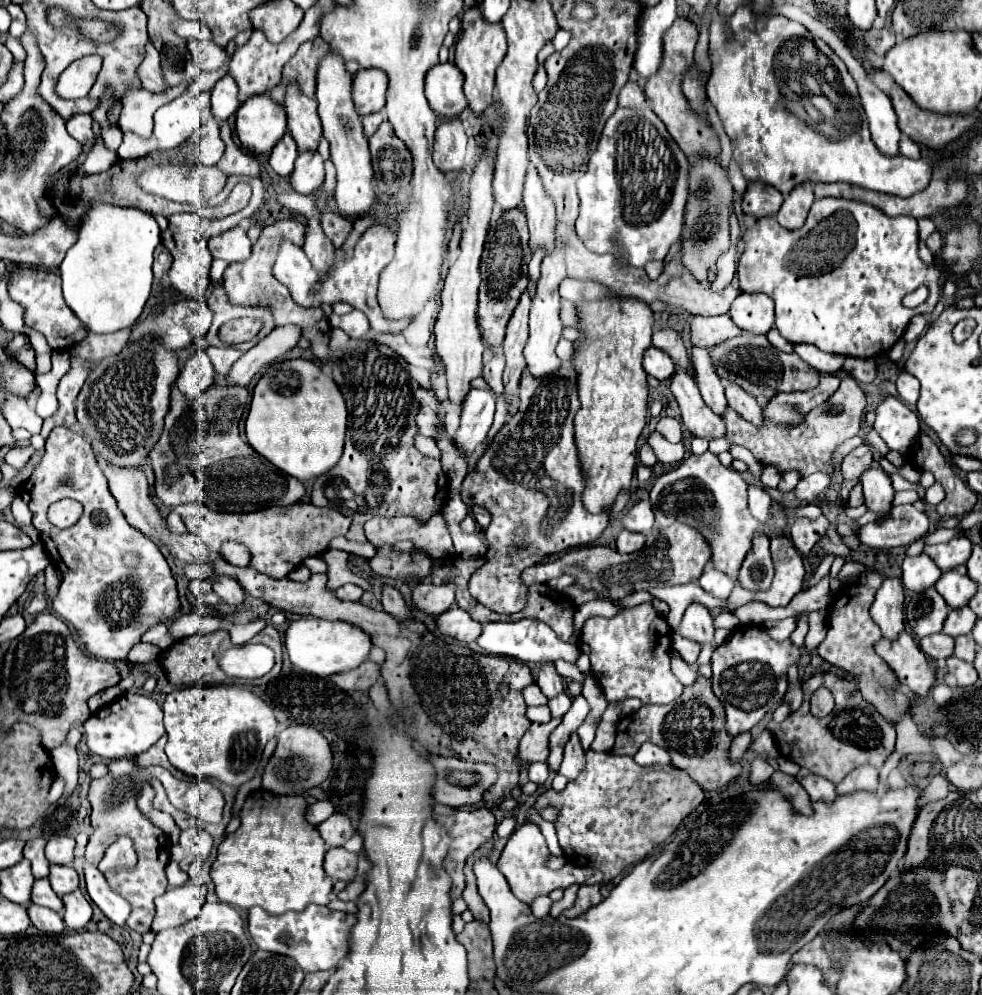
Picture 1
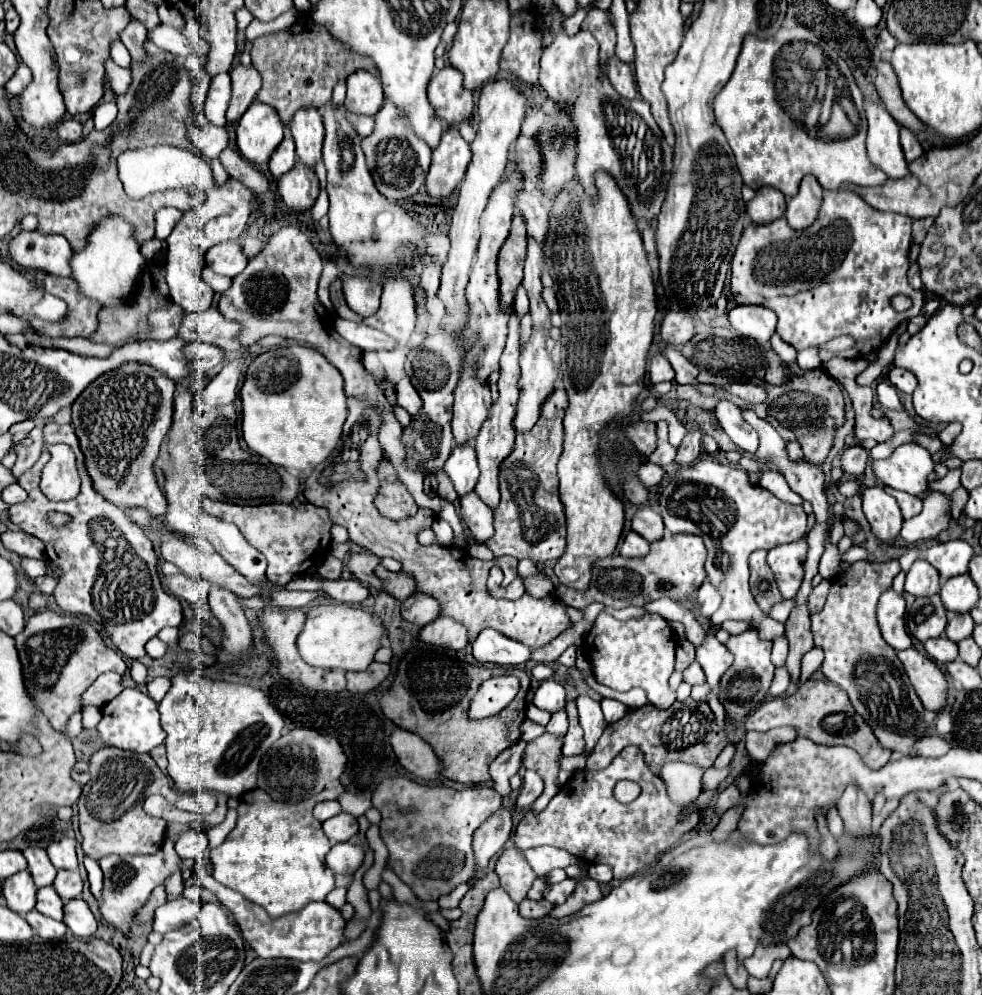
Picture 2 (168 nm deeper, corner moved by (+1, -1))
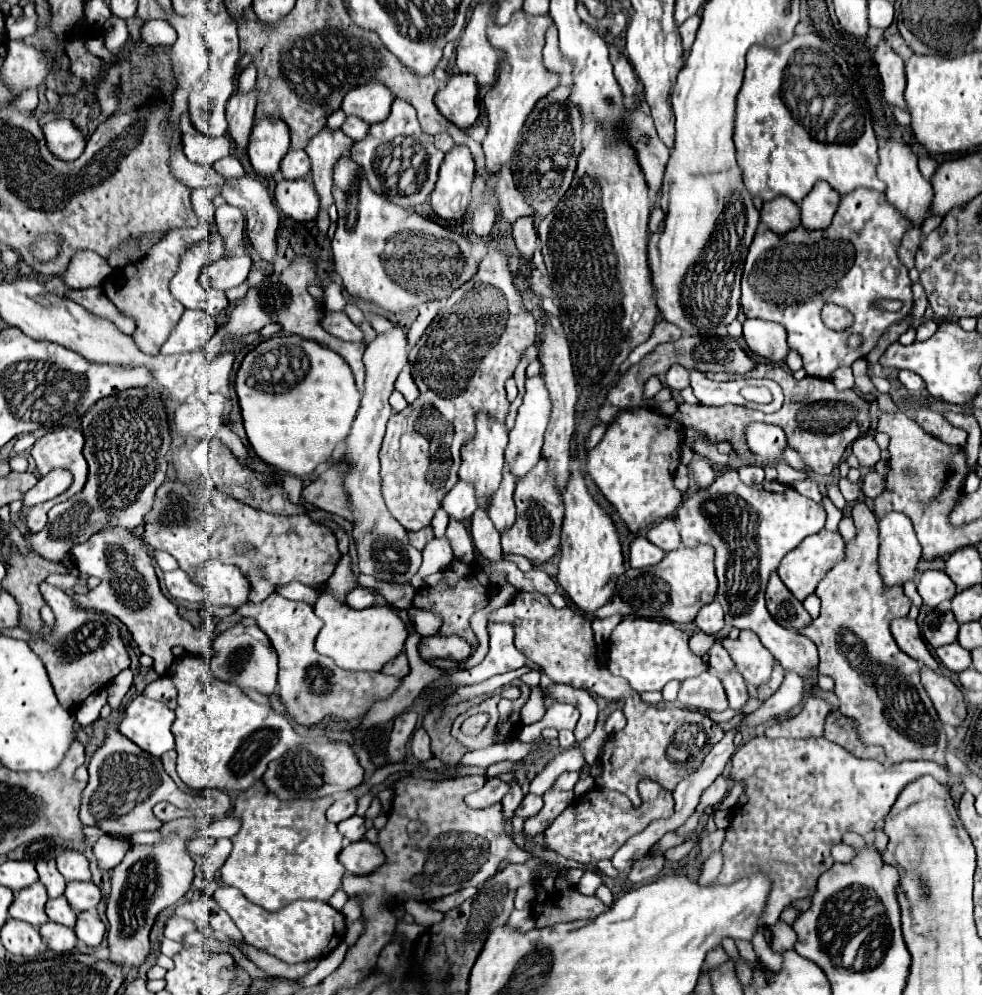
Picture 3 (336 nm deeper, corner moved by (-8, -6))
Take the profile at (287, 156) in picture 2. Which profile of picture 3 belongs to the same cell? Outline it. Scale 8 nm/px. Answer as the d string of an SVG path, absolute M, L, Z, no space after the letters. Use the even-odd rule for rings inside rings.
M290 149L282 163L280 163L280 171L284 175L284 179L300 179L306 177L310 173L310 161L306 151L302 149Z

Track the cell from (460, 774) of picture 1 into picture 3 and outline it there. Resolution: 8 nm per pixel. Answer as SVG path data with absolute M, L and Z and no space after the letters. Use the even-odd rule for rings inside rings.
M420 727L414 731L412 735L412 741L410 741L410 749L412 749L412 755L424 763L428 759L432 759L432 751L430 751L430 737L426 735L426 731Z

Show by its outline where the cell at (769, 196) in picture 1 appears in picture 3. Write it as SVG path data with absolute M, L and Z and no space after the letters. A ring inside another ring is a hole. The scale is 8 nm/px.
M776 197L762 205L760 221L774 233L786 233L800 225L800 209L792 199Z

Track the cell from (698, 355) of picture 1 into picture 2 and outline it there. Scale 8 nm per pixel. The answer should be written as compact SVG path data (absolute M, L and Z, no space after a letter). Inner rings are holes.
M719 402L715 408L715 416L719 420L719 424L723 426L723 430L727 432L727 436L745 452L753 454L759 446L759 436L757 430L753 430L753 426L749 426L743 416L741 416L741 408L729 402Z

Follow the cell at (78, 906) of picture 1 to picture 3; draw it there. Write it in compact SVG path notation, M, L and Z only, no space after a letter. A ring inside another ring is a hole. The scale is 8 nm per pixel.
M82 911L82 913L78 913L78 921L76 921L74 931L76 931L76 937L80 941L84 941L86 945L98 947L102 943L102 939L104 939L106 927L100 921L96 911Z

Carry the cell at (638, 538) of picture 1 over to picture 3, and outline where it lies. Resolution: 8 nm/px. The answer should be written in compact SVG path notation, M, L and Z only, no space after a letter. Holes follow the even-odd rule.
M636 537L632 543L630 543L630 565L632 567L650 567L650 565L656 565L666 553L652 545L646 537Z

